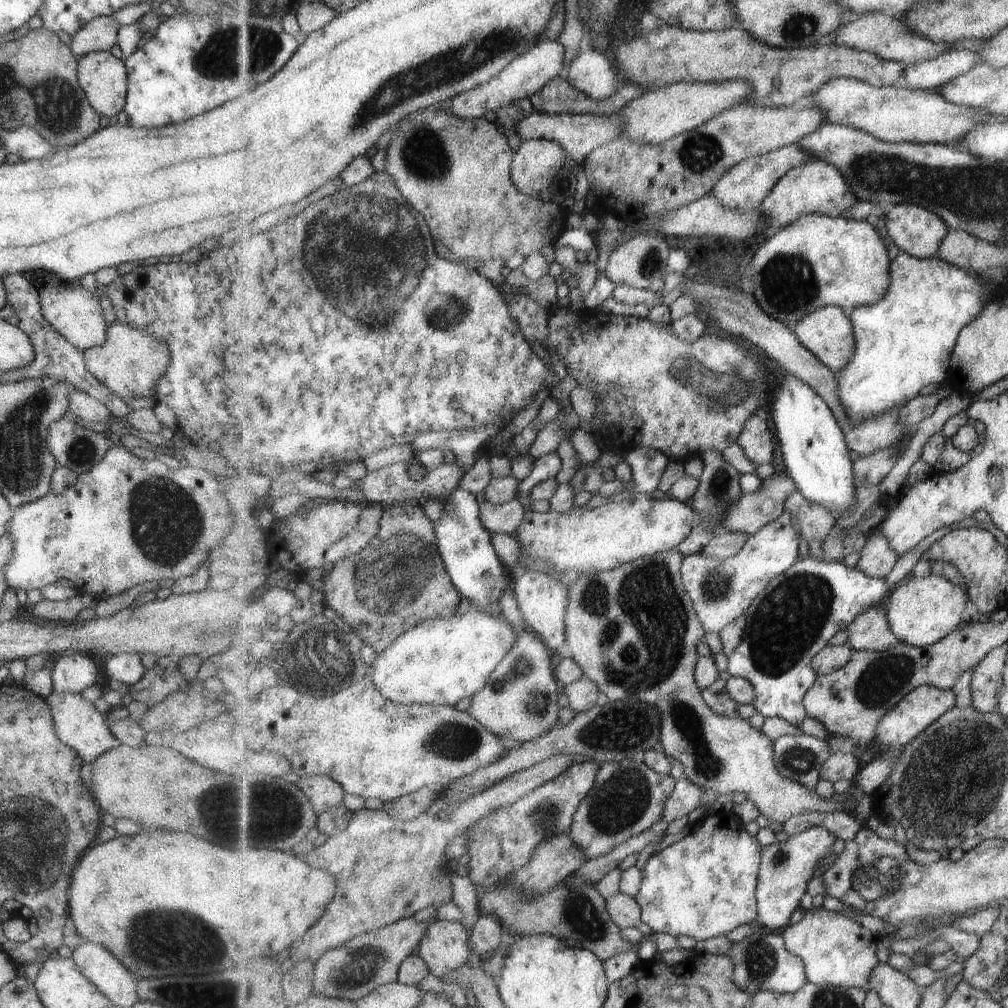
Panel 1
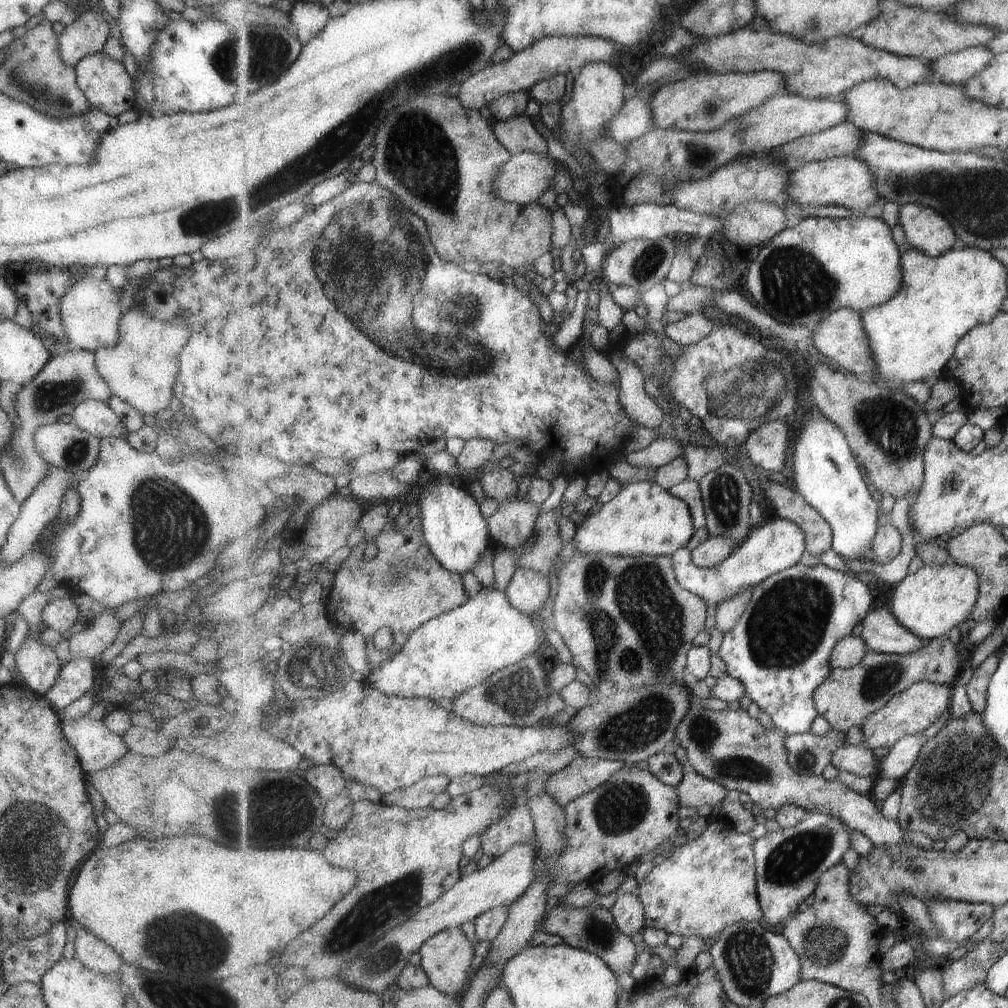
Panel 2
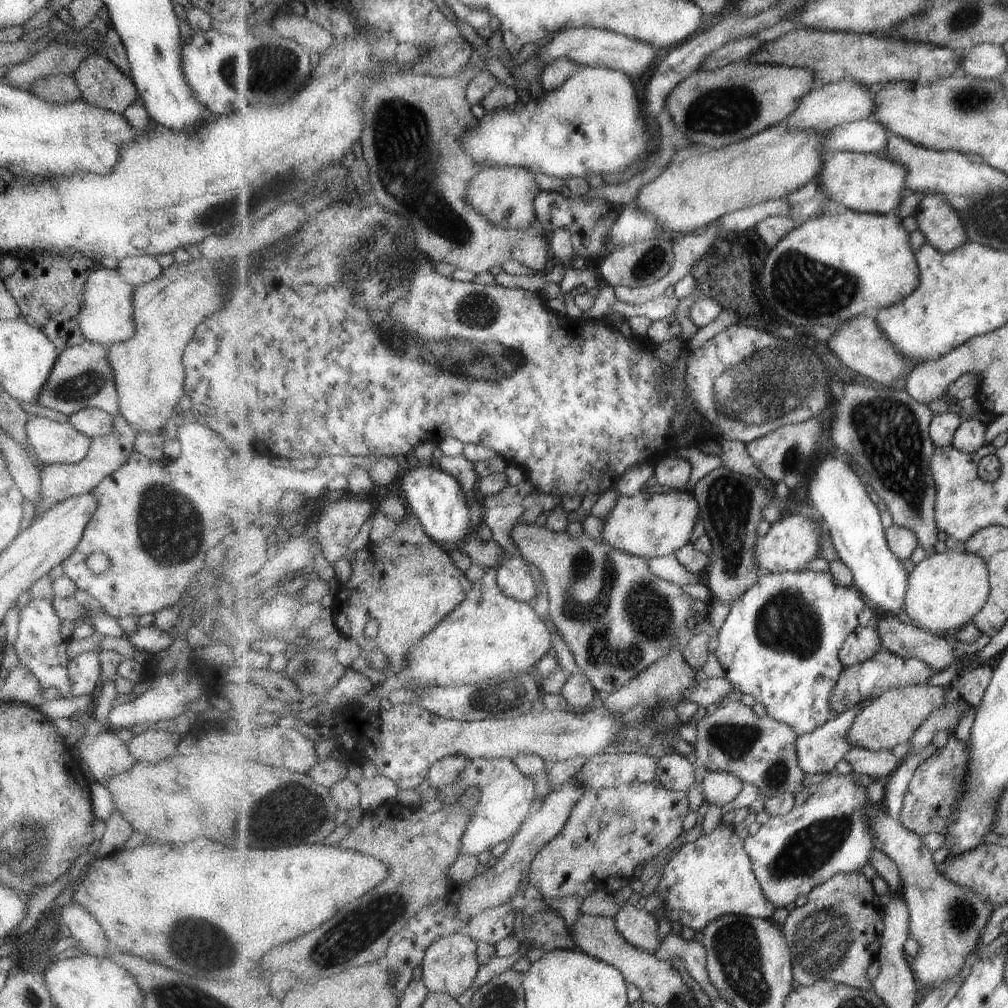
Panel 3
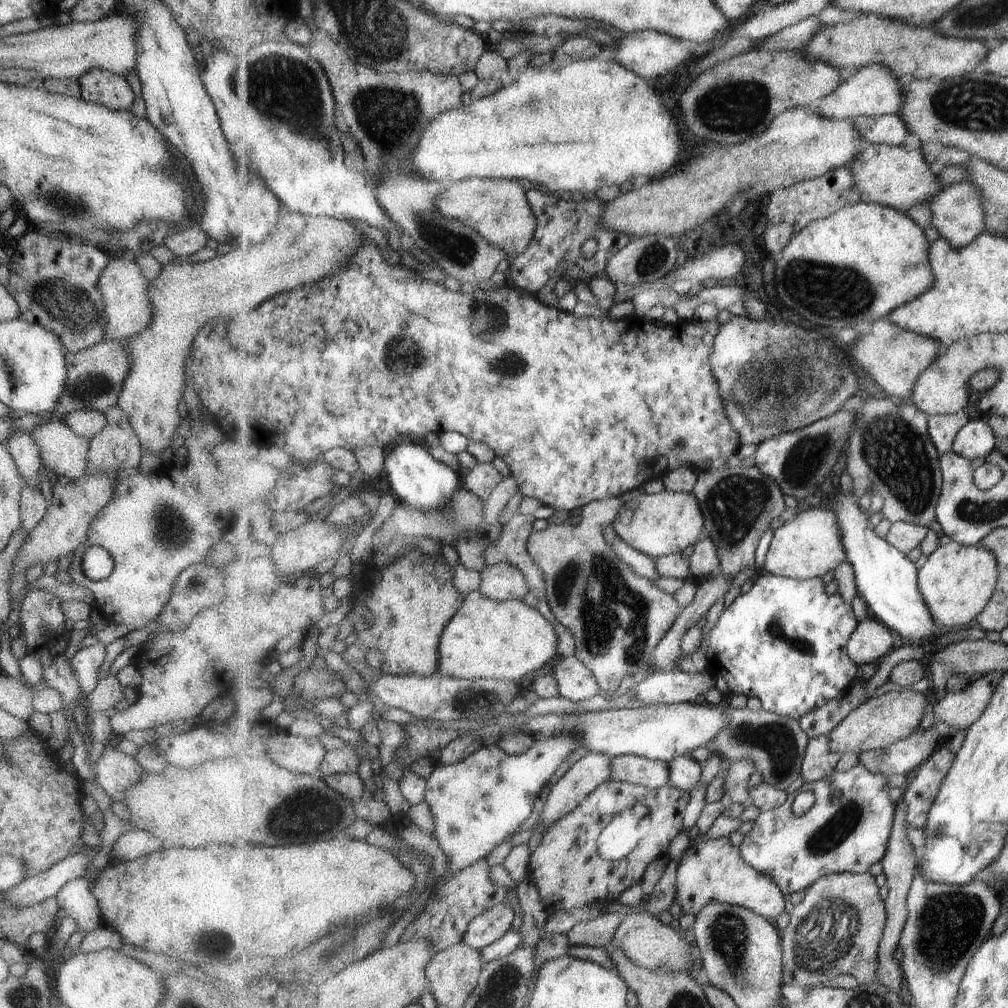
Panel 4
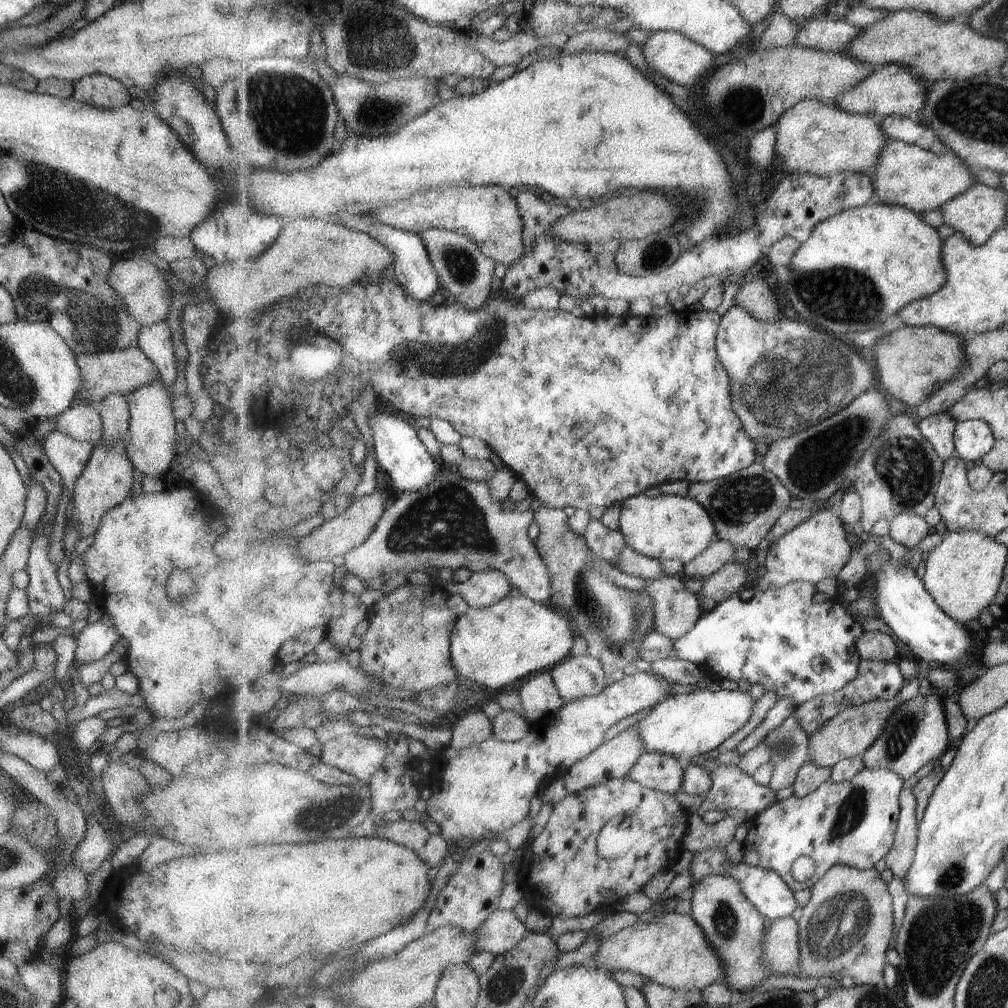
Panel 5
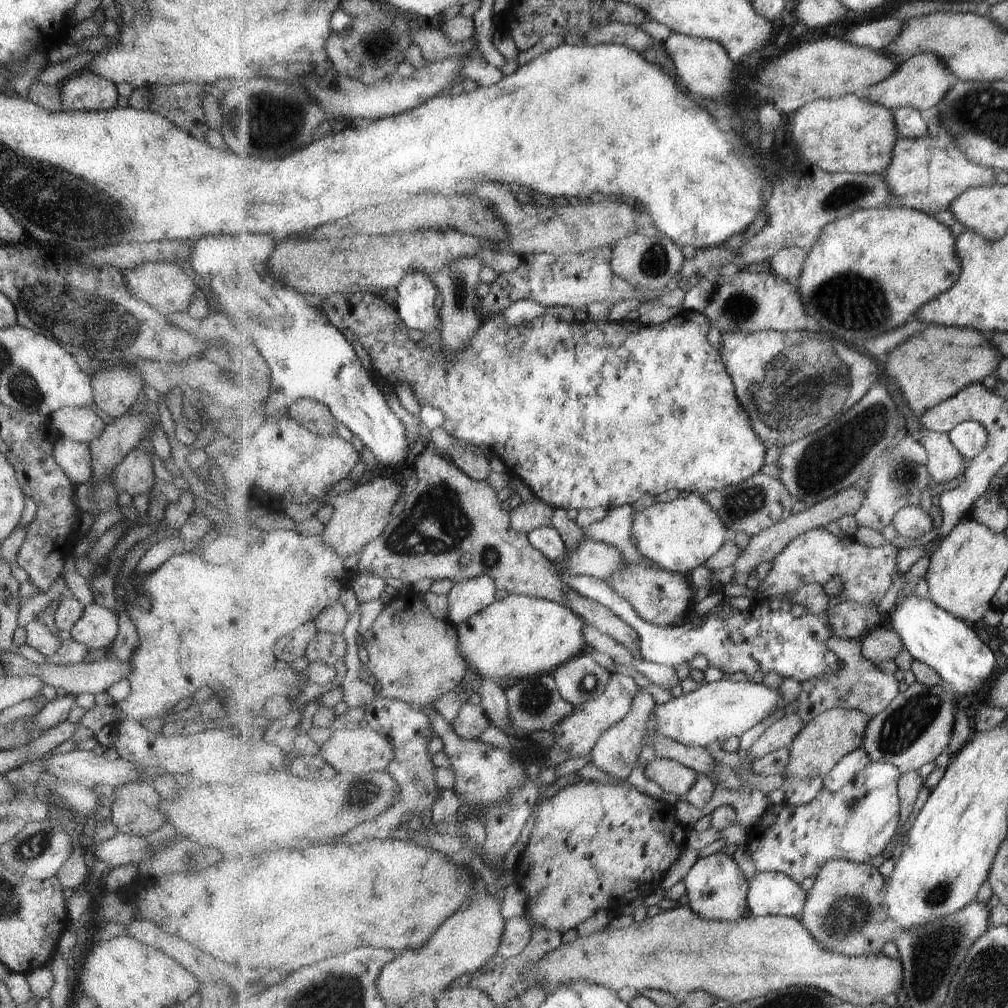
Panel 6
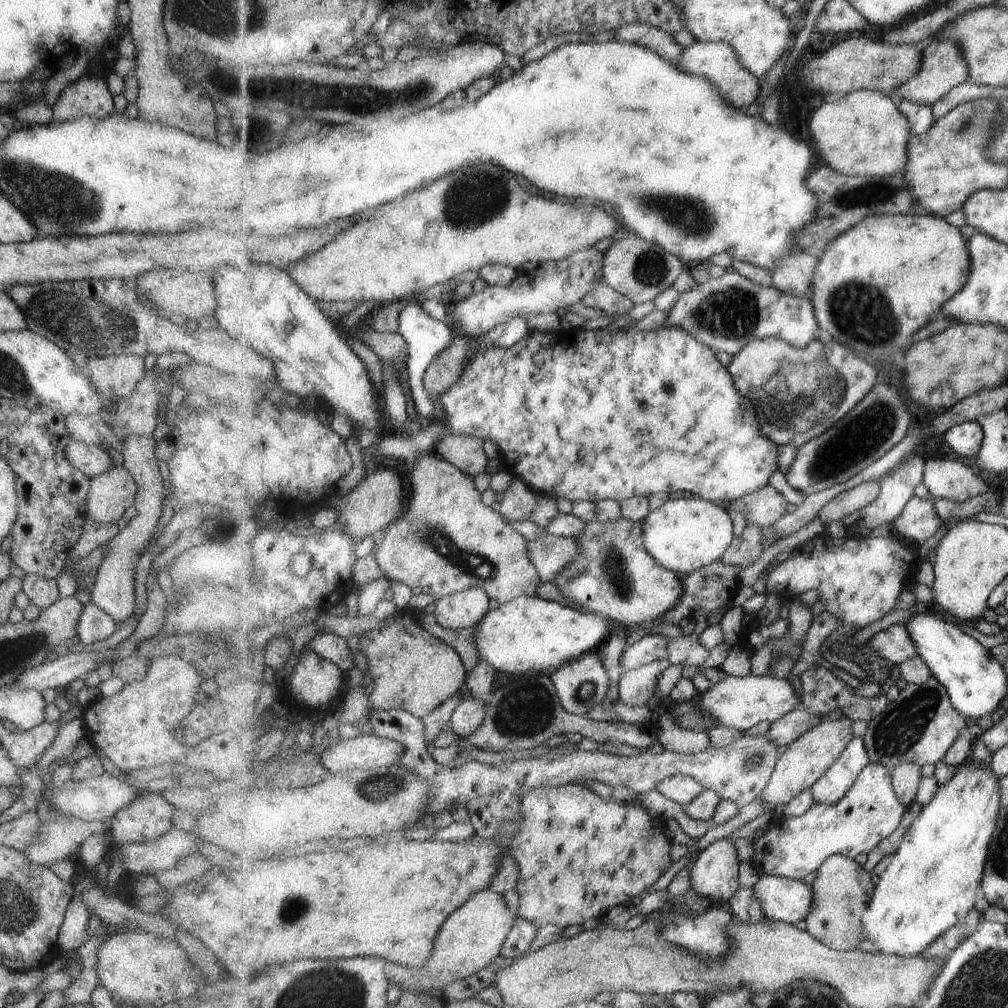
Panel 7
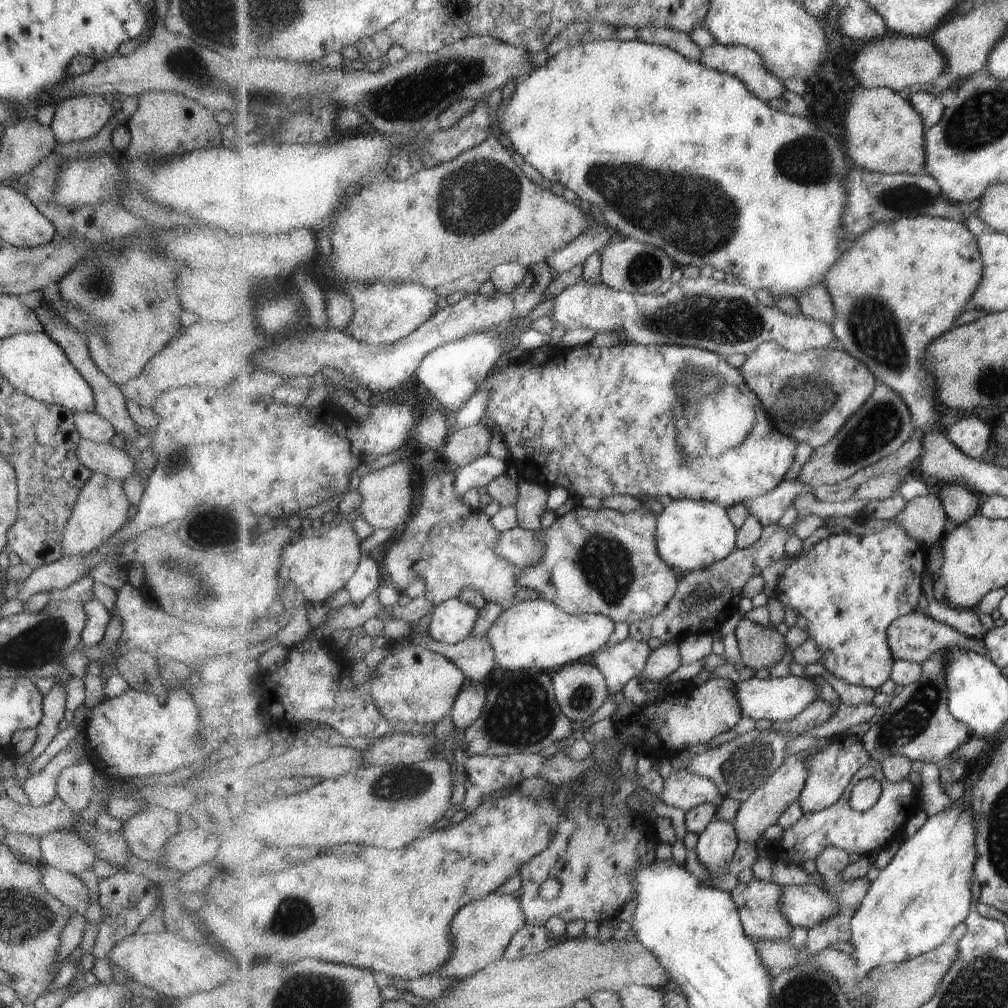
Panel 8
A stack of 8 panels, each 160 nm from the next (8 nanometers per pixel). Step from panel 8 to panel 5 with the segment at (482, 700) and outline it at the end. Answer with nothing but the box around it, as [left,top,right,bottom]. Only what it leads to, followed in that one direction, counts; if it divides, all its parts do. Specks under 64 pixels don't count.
[450,708,493,750]

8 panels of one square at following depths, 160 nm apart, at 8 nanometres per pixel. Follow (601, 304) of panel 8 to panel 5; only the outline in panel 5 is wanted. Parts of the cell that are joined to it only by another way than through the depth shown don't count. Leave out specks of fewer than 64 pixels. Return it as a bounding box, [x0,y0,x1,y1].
[734,279,783,322]

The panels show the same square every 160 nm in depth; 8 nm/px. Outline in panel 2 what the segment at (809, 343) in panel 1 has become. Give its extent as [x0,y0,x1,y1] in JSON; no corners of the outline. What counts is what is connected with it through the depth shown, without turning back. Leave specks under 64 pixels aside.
[809,309,876,376]

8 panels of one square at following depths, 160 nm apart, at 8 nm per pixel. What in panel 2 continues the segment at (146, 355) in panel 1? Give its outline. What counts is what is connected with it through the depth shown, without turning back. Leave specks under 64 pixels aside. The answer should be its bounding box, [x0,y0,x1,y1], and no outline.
[92,307,189,416]

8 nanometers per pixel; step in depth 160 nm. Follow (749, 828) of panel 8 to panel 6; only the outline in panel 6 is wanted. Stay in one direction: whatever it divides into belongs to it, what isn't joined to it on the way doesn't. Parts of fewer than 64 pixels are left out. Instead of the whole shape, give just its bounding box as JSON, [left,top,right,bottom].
[783,708,870,780]

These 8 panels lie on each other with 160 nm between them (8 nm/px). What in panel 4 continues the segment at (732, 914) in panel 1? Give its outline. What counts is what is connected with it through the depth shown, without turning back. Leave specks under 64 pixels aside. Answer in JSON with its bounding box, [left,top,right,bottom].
[676,837,788,922]

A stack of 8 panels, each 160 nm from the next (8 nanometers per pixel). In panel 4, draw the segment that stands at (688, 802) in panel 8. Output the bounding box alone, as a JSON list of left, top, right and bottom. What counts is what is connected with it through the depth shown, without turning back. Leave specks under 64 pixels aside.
[611,755,672,789]

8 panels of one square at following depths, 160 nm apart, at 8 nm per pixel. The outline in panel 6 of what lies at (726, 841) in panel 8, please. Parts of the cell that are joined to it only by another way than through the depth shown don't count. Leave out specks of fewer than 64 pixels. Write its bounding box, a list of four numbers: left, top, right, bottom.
[684,852,750,922]

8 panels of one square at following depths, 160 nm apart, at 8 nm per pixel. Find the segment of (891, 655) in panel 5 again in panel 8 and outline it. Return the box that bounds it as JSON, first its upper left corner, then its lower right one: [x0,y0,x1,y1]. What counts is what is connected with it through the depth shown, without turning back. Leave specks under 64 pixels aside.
[888,611,988,665]

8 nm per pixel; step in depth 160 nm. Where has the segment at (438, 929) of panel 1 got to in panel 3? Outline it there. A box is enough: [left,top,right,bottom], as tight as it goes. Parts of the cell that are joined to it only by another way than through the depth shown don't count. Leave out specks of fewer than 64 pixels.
[422,931,481,998]

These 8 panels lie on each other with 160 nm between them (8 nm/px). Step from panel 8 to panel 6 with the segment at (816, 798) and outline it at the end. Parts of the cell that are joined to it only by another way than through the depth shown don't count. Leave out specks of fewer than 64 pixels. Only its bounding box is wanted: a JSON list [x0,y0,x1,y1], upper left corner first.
[823,747,872,792]

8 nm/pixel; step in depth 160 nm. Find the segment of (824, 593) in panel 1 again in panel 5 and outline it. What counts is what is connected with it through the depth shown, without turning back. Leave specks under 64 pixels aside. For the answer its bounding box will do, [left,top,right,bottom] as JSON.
[672,581,864,706]

